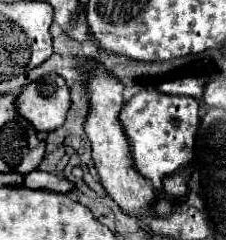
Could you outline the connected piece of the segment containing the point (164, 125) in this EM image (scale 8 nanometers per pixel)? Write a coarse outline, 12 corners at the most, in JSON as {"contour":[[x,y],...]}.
{"contour":[[142,90],[122,106],[132,166],[162,180],[196,164],[196,98]]}

